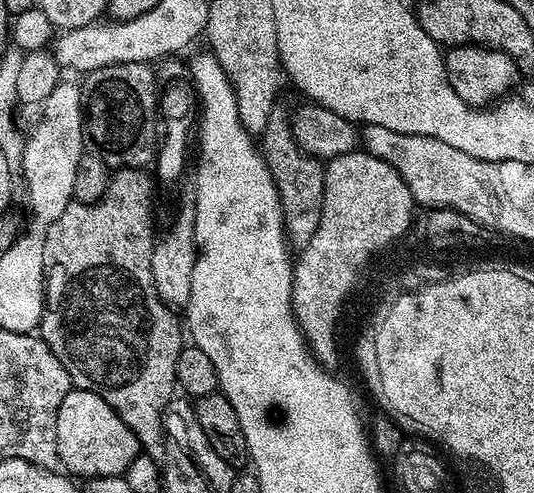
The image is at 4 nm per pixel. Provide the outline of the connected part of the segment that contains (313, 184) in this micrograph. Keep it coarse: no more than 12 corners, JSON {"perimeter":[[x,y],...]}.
{"perimeter":[[272,108],[261,151],[288,245],[321,222],[324,165],[301,150],[289,112]]}

